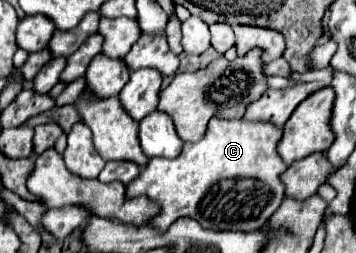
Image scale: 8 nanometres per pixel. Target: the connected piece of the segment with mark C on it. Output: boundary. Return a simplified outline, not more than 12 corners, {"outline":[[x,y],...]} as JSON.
{"outline":[[212,118],[126,198],[210,230],[256,230],[286,164],[270,122]]}

